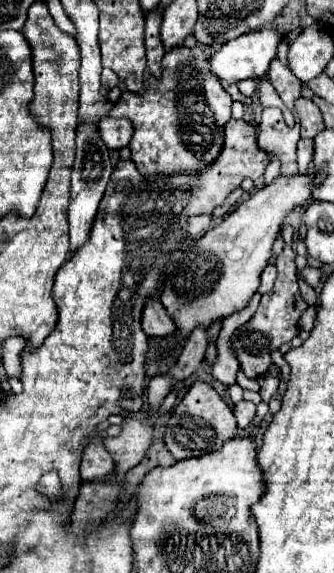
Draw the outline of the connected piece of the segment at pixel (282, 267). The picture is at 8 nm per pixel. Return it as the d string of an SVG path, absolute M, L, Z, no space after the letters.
M283 226L281 234L285 238L285 248L283 252L275 258L275 266L277 266L277 280L271 292L261 296L259 308L255 312L255 316L243 324L241 328L237 328L237 332L233 334L231 342L233 342L233 352L239 360L241 370L245 372L247 378L257 378L261 374L265 374L265 370L271 364L271 350L287 344L291 338L297 336L299 328L299 314L307 308L307 304L303 302L301 294L299 294L299 284L297 284L297 270L295 270L295 254L291 250L291 226Z

